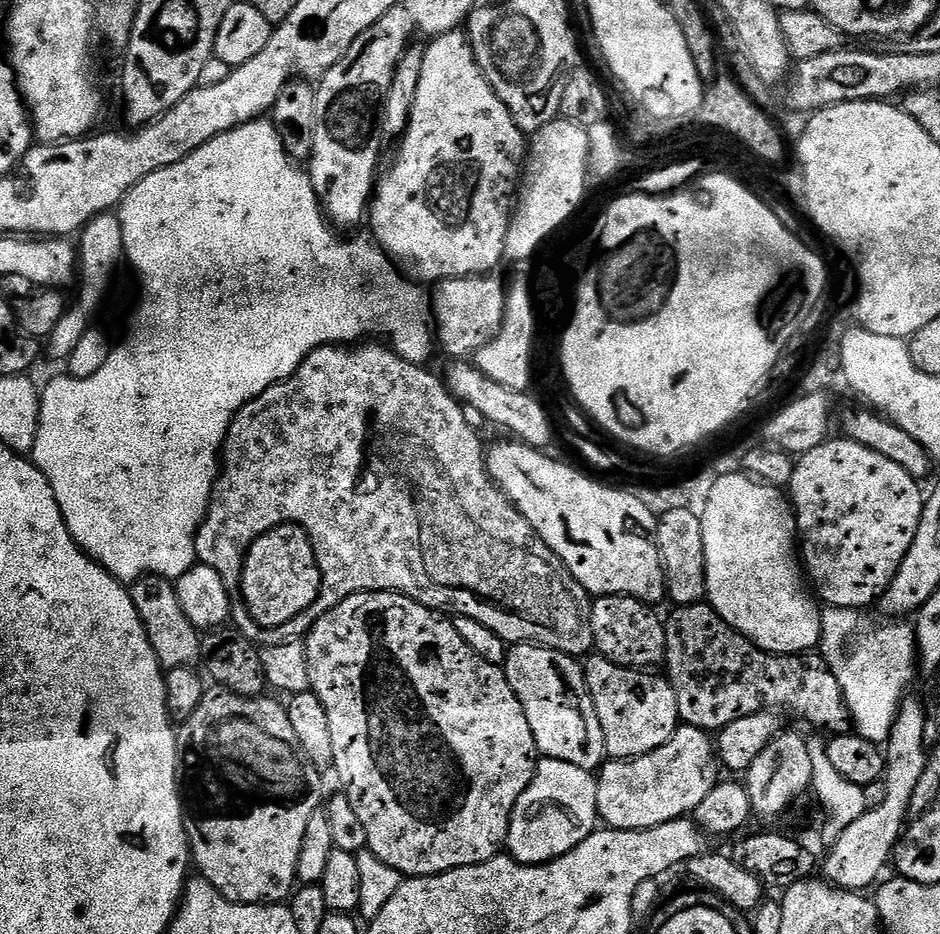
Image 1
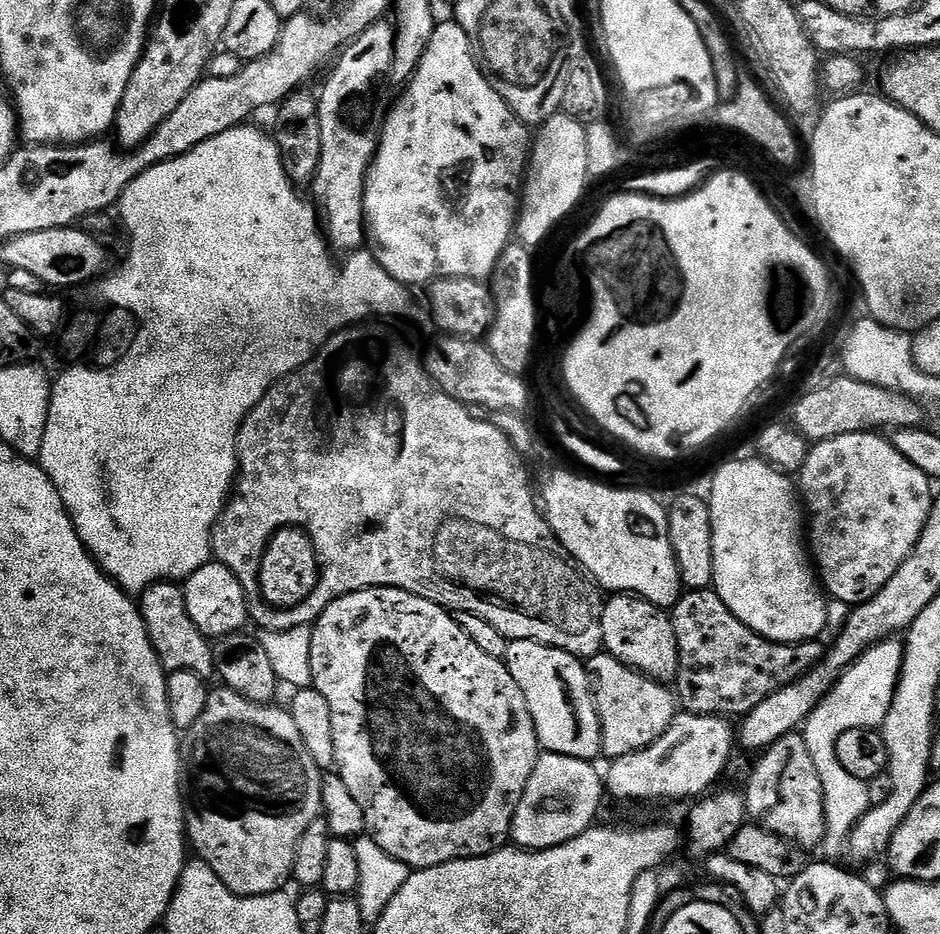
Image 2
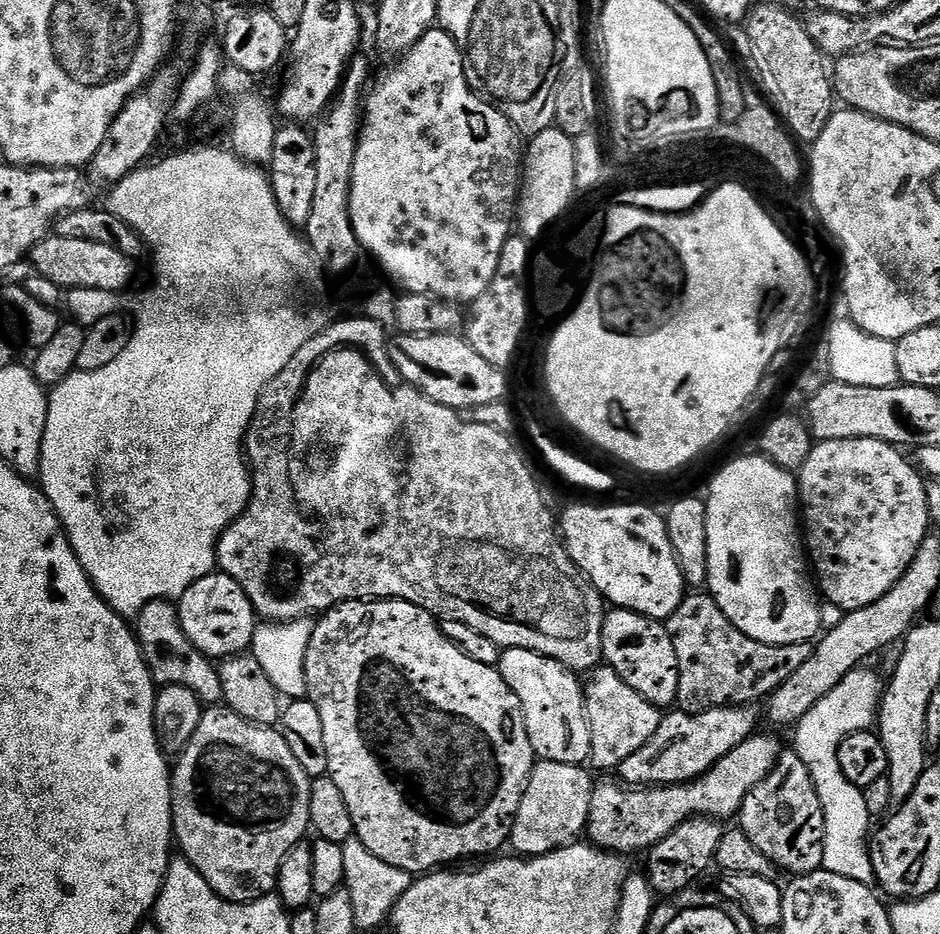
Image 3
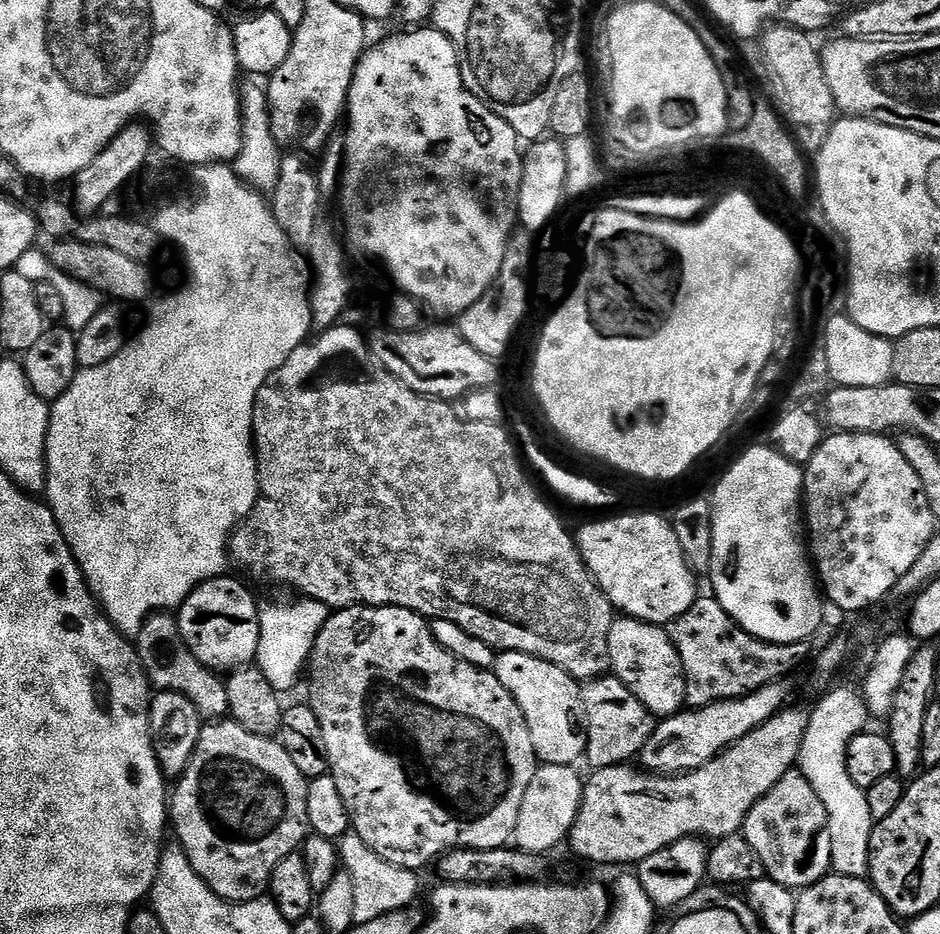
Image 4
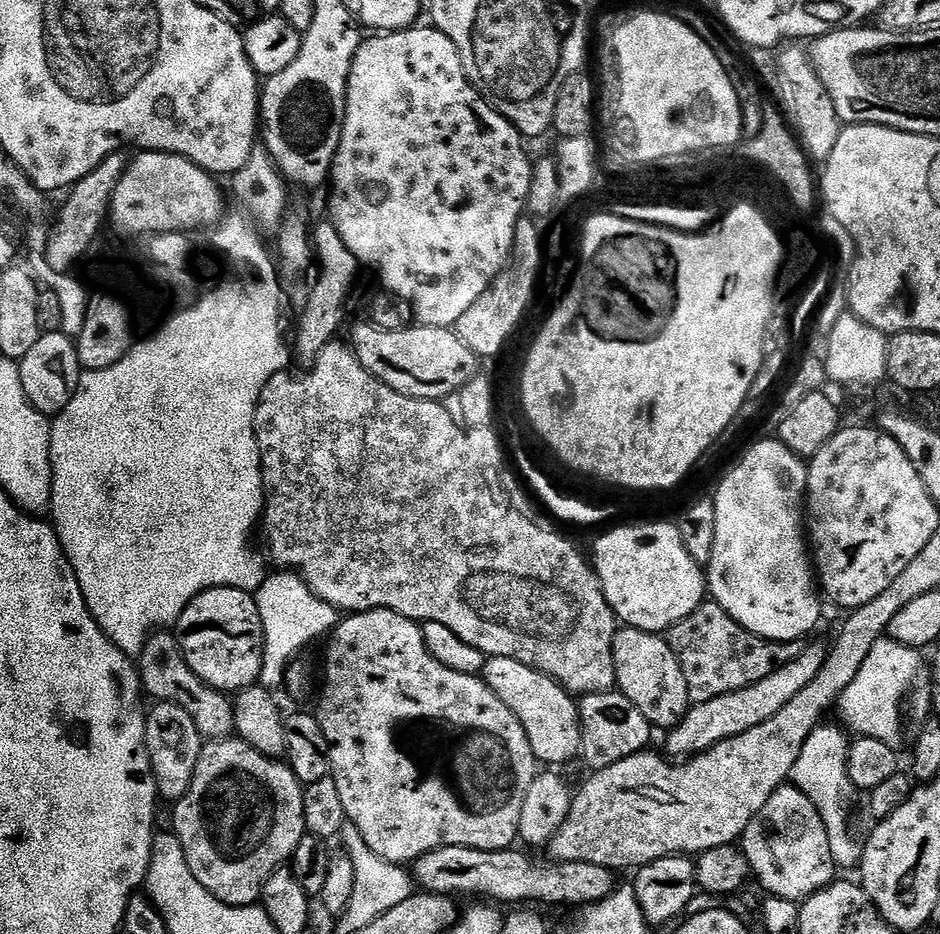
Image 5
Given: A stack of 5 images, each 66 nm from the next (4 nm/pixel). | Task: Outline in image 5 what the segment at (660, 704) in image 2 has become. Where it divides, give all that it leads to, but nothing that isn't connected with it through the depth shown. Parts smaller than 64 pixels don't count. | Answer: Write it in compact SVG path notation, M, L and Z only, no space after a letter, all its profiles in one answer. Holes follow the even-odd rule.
M590 692L579 701L580 710L580 750L579 759L592 772L601 772L606 766L614 766L614 762L622 762L622 758L630 758L634 754L645 751L649 747L648 739L654 735L654 729L646 718L642 718L642 710L630 702L619 692Z

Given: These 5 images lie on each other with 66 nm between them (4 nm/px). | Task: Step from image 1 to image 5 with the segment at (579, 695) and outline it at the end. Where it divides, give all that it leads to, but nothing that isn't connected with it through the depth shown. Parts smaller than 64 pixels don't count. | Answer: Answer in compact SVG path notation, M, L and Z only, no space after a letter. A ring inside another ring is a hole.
M487 657L482 679L490 686L490 690L494 690L494 694L498 694L498 698L502 698L502 702L506 702L506 706L510 706L510 710L514 710L541 765L556 766L552 764L564 764L577 757L580 750L580 710L573 693L538 669L514 658Z

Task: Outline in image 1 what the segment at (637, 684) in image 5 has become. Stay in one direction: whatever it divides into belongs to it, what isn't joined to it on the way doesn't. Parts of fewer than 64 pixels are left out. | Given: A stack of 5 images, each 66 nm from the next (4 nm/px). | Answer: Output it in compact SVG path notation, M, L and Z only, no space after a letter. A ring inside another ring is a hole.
M602 596L593 599L592 602L592 643L595 651L601 656L605 656L608 660L613 660L616 664L621 664L623 668L635 668L637 670L652 670L655 669L655 664L658 666L664 664L664 647L666 646L666 634L664 633L665 621L659 620L655 616L653 609L649 605L645 604L642 600L636 600L633 596Z

